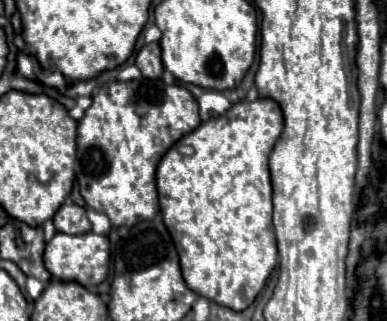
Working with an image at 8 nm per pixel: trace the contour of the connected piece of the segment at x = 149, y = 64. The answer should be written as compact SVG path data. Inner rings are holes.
M159 43L145 45L135 59L135 65L143 73L145 79L159 79L163 75L163 63L161 63L161 49Z

